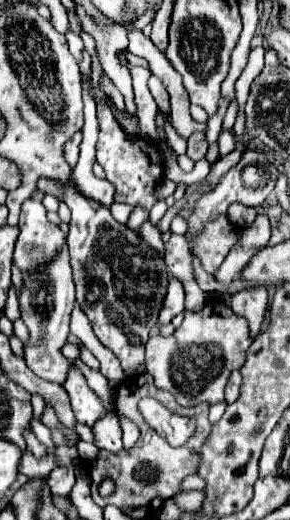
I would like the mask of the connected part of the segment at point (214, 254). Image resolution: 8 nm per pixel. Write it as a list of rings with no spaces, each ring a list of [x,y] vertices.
[[[226,214],[218,216],[214,222],[204,226],[202,234],[196,238],[194,254],[202,260],[206,272],[214,274],[220,268],[230,248],[238,242],[238,236],[240,236],[240,228],[230,224]]]

